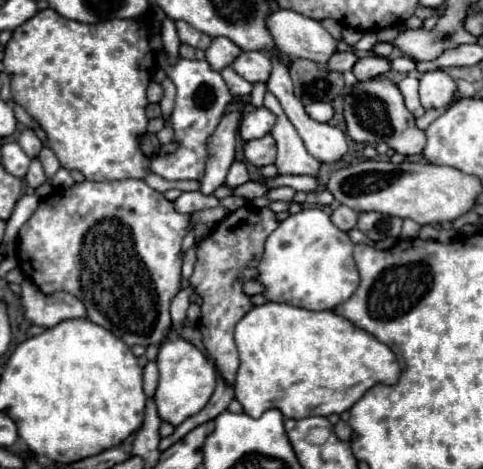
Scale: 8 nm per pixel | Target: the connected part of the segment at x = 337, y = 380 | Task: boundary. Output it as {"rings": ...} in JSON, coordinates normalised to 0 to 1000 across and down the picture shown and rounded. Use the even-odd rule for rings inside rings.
{"rings":[[[598,646],[532,650],[491,689],[487,731],[499,765],[487,812],[487,851],[520,889],[540,889],[557,868],[573,868],[598,893],[623,893],[644,881],[673,889],[710,881],[743,855],[764,825],[781,817],[814,821],[830,795],[818,753],[797,731],[785,731],[772,714],[735,697],[694,663],[636,663]],[[673,765],[731,765],[731,774],[673,774]]]}

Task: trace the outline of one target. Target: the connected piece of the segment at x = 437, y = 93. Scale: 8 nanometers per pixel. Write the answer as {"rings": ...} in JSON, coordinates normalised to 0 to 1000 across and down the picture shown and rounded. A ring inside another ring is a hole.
{"rings":[[[917,147],[884,151],[867,168],[867,203],[872,203],[872,224],[880,232],[925,228],[938,215],[942,194],[946,194],[942,168]]]}

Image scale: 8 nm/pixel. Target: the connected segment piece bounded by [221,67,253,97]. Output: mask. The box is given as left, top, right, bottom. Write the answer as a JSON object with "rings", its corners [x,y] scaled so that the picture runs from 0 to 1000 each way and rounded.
{"rings":[[[466,143],[462,151],[458,151],[458,160],[462,160],[462,168],[466,168],[466,177],[474,181],[474,190],[478,190],[478,198],[491,207],[491,203],[516,203],[520,198],[520,190],[524,190],[524,181],[516,177],[516,173],[507,173],[499,160],[491,160],[478,143]]]}

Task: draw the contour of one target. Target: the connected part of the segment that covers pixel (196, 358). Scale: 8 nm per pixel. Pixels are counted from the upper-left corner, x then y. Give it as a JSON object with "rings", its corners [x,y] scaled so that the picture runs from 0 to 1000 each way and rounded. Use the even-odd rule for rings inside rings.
{"rings":[[[379,719],[346,723],[333,731],[325,783],[329,783],[329,821],[321,838],[321,859],[329,872],[329,889],[366,910],[387,889],[412,881],[429,864],[433,846],[445,834],[445,783],[395,727]]]}

